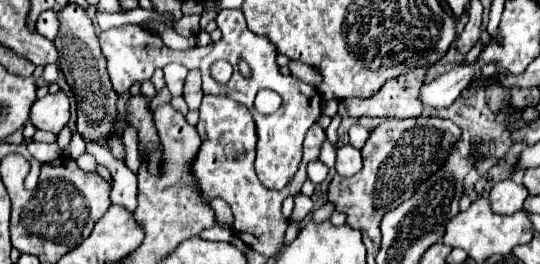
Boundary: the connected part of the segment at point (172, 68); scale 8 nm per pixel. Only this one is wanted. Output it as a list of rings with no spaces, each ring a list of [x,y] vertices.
[[[169,63],[169,65],[165,65],[163,72],[166,86],[169,87],[171,95],[181,95],[183,83],[185,83],[186,76],[189,73],[187,67],[183,67],[179,63]]]

